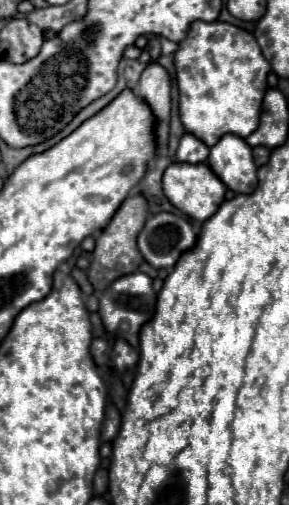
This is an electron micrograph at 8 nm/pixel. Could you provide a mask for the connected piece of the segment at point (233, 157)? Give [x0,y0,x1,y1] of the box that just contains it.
[208,134,258,194]

